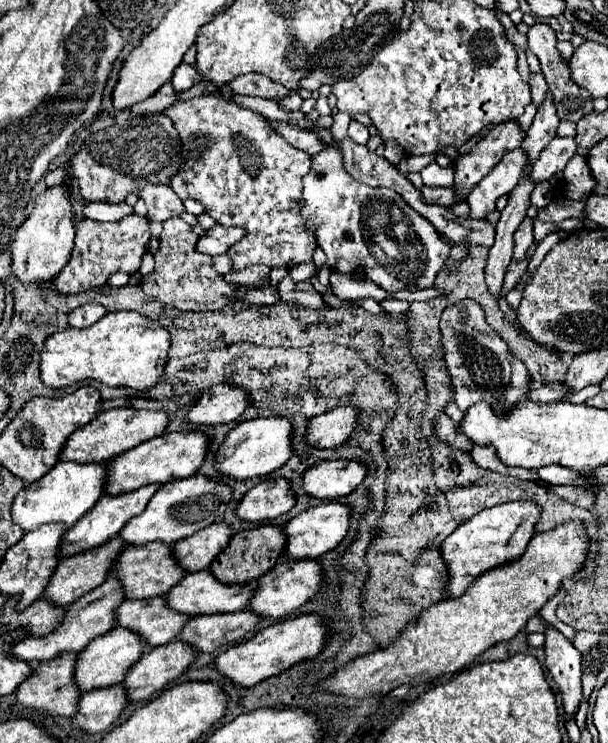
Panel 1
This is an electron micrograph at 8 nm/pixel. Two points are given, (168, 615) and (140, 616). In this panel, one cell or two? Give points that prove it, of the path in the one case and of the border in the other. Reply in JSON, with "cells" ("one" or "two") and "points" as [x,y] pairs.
{"cells":"one","points":[[157,623],[143,621]]}

